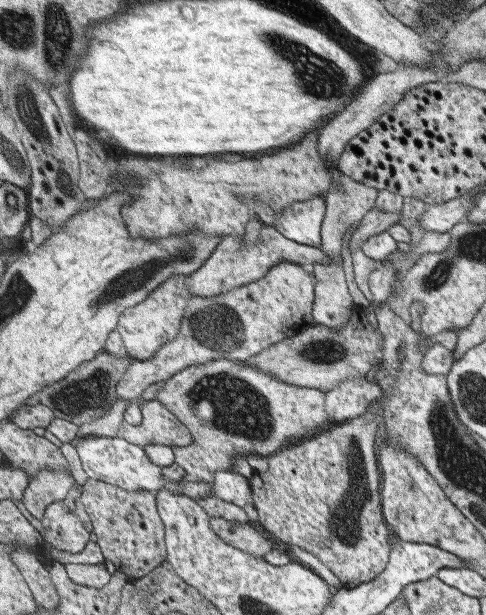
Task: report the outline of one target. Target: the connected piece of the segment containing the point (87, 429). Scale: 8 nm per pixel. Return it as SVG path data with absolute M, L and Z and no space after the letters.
M120 398L113 406L113 410L109 412L109 414L105 414L103 418L99 418L92 423L83 424L83 426L79 427L77 431L77 437L86 437L87 435L99 436L99 437L117 437L119 436L119 432L121 430L122 424L125 421L125 412L127 408L129 408L133 402L131 400L136 401L134 399L123 399Z

